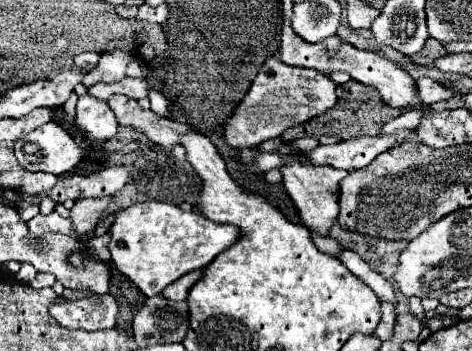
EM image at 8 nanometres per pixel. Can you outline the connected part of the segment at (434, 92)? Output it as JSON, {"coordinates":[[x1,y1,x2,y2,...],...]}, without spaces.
{"coordinates":[[422,77,416,81,416,95,422,103,436,103,436,101,444,101,444,99,454,97,452,91,444,89,442,85,438,85,436,81,432,81,428,77]]}

